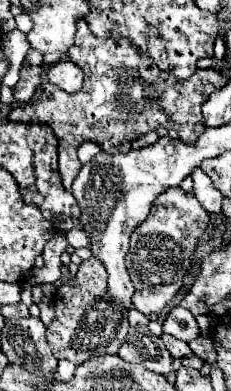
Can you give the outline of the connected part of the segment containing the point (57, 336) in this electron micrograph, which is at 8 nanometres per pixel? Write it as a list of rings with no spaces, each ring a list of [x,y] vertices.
[[[94,256],[90,260],[84,260],[78,266],[78,274],[72,282],[58,288],[54,296],[54,308],[56,316],[46,326],[46,340],[52,350],[52,354],[58,360],[70,360],[80,365],[92,356],[102,354],[116,354],[118,348],[124,344],[124,338],[128,334],[128,310],[120,308],[116,300],[108,296],[106,290],[106,268],[96,260]]]

